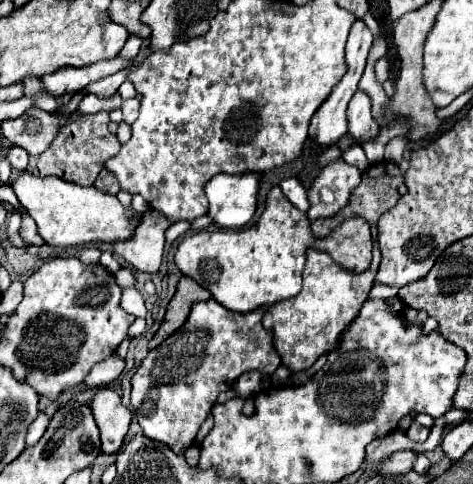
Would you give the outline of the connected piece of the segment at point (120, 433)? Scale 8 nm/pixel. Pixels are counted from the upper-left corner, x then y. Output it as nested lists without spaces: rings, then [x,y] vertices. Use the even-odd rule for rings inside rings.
[[[105,387],[97,389],[91,401],[91,411],[101,431],[101,451],[117,453],[129,431],[129,423],[133,417],[131,411],[123,407],[121,397],[113,389],[105,389]]]

